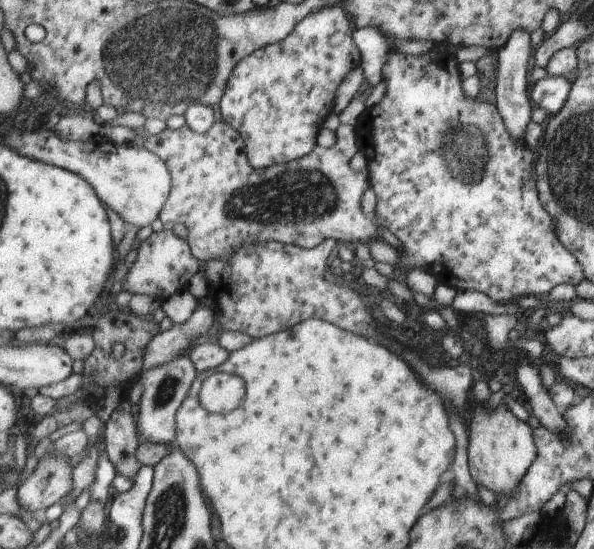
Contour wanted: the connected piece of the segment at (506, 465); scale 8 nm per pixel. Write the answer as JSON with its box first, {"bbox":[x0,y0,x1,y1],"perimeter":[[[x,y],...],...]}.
{"bbox":[467,404,535,495],"perimeter":[[[484,404],[474,407],[469,419],[469,437],[467,445],[467,467],[469,475],[475,485],[481,485],[487,490],[499,495],[513,495],[517,493],[521,479],[527,467],[535,459],[535,443],[531,441],[531,429],[526,423],[519,421],[502,404],[493,411],[484,408]]]}

